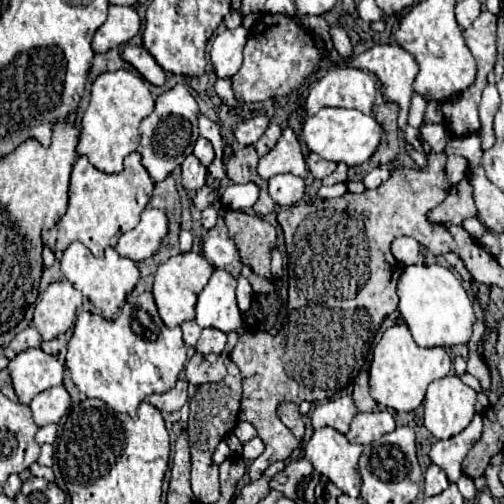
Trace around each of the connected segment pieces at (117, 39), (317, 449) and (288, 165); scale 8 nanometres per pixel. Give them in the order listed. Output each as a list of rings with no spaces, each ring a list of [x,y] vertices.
[[[110,6],[108,20],[96,30],[92,40],[94,52],[108,52],[126,44],[140,30],[142,22],[138,12],[132,6]]]
[[[334,428],[314,430],[310,442],[304,446],[304,456],[312,462],[314,470],[328,476],[334,486],[352,498],[356,498],[360,490],[360,454],[362,446],[350,444],[344,434]]]
[[[284,128],[280,142],[264,158],[260,158],[258,174],[264,180],[270,180],[276,174],[294,174],[306,178],[306,156],[302,154],[302,146],[290,128]]]

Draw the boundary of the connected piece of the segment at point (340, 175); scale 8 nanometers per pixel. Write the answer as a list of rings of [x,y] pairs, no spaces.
[[[340,162],[338,168],[336,168],[330,176],[326,176],[326,178],[322,180],[322,184],[332,186],[332,184],[336,184],[336,182],[346,182],[346,172],[348,172],[348,166],[346,166],[344,162]]]

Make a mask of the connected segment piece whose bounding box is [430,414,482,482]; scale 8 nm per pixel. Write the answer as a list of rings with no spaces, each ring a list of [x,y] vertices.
[[[476,414],[466,430],[448,440],[438,440],[432,446],[430,460],[446,470],[450,482],[456,482],[460,478],[462,462],[470,452],[470,448],[474,446],[474,442],[480,438],[480,434],[482,434],[482,416]]]

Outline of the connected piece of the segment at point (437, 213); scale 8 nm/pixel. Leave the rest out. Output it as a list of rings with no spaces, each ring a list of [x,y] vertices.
[[[464,178],[450,190],[446,200],[430,214],[430,220],[440,224],[460,224],[468,216],[476,216],[476,206],[472,198],[472,184],[468,178]]]

